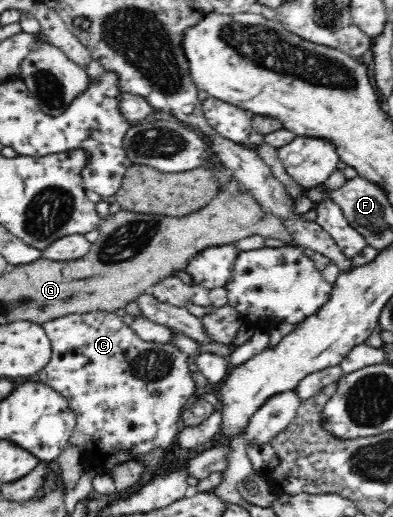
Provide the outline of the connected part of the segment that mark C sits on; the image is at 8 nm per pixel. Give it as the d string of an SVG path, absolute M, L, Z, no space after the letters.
M97 310L84 314L68 314L62 318L55 318L41 324L44 331L52 343L52 358L50 362L32 380L42 382L56 389L57 392L68 402L69 408L76 415L76 426L72 432L72 436L67 446L76 446L80 448L83 454L83 464L88 464L97 471L97 474L107 473L109 470L114 470L118 465L128 461L138 461L141 463L141 458L144 455L149 455L152 449L174 449L178 433L181 431L180 426L181 414L183 410L197 400L196 382L192 378L192 372L188 367L191 358L172 343L160 344L157 342L146 342L140 339L132 330L132 327L126 325L114 312L106 312L105 310Z

